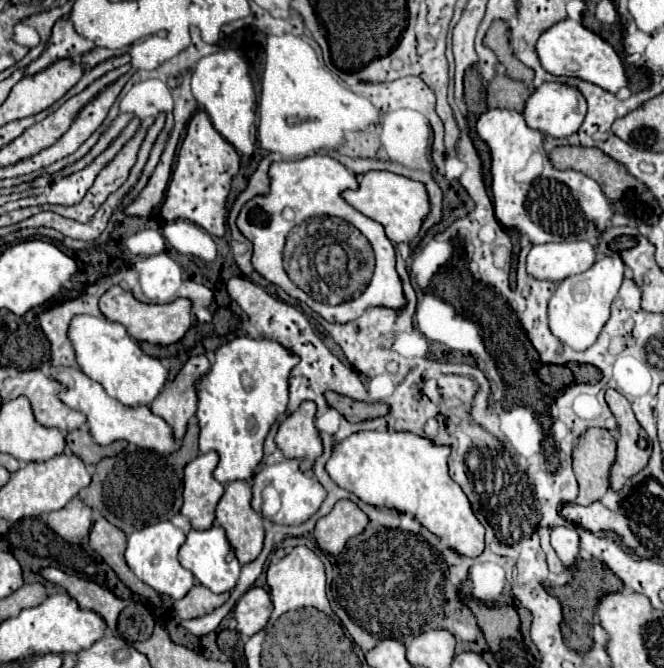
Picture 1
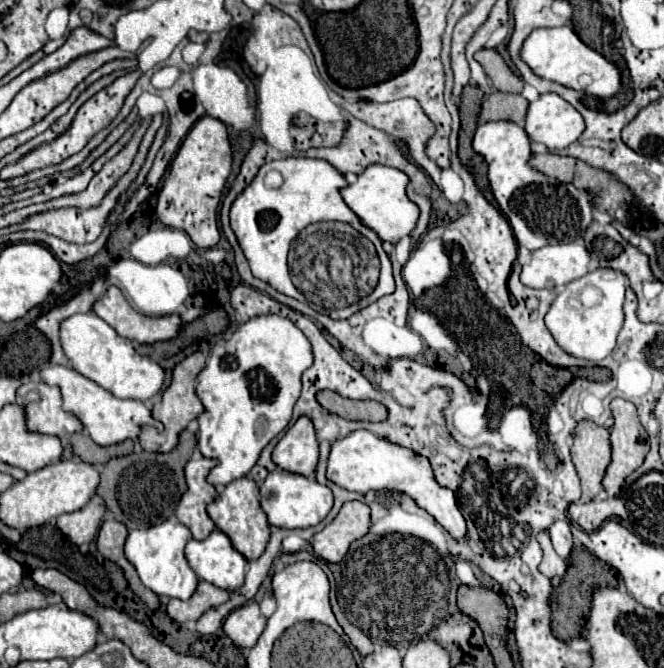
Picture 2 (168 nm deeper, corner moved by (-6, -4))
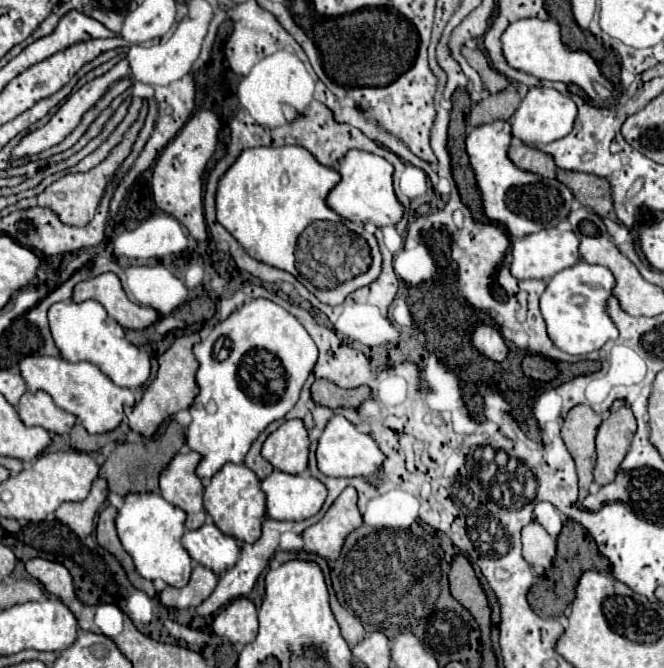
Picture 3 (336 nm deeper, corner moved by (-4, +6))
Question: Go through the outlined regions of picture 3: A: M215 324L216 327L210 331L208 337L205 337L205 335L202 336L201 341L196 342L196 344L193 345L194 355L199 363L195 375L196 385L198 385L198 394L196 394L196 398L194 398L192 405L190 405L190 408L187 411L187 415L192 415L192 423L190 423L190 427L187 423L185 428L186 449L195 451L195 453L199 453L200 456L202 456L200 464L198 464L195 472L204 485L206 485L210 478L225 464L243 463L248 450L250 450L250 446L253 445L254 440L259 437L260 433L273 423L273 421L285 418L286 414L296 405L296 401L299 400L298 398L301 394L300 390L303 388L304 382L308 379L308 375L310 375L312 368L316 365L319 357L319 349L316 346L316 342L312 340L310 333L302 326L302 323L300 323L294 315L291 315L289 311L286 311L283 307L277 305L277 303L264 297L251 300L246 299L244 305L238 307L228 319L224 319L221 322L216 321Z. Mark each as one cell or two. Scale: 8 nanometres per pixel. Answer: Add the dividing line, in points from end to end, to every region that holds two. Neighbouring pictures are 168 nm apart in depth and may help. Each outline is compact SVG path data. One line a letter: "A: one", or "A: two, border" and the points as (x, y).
A: one

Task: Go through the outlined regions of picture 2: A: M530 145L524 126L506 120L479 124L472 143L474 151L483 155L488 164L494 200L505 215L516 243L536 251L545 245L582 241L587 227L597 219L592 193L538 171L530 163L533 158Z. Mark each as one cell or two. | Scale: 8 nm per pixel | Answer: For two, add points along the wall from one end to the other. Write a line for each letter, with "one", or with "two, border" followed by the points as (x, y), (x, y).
A: one

